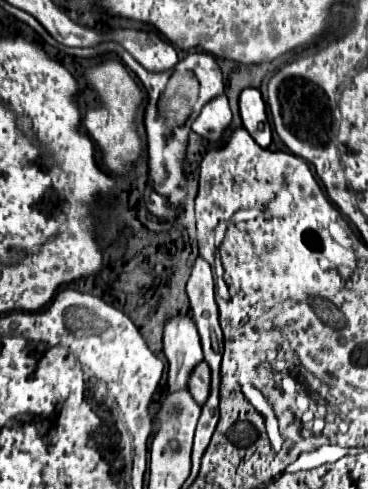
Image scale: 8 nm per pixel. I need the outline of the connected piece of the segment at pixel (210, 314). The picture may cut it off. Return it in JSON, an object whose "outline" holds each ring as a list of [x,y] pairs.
{"outline":[[[197,258],[193,272],[187,282],[187,296],[189,296],[190,310],[193,312],[193,320],[195,326],[199,330],[201,336],[201,346],[203,346],[203,354],[205,354],[205,362],[211,368],[211,396],[205,404],[205,408],[209,408],[213,414],[217,414],[217,402],[219,402],[219,364],[221,364],[221,354],[223,354],[223,332],[219,326],[219,312],[217,312],[217,304],[215,304],[215,296],[213,296],[213,274],[211,274],[211,266],[203,260]]]}

